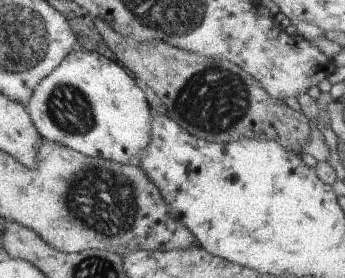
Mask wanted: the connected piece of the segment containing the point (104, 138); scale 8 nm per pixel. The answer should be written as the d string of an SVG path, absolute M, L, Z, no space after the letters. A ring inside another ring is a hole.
M76 49L69 57L65 57L61 65L37 85L26 110L43 139L58 143L81 155L100 157L119 165L139 166L151 141L153 115L145 92L135 84L135 78L126 73L121 65L89 50Z

